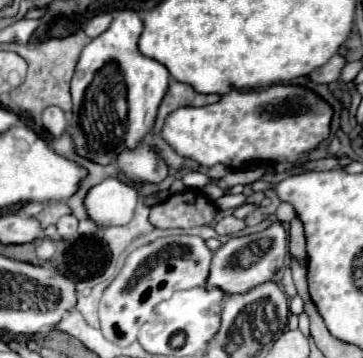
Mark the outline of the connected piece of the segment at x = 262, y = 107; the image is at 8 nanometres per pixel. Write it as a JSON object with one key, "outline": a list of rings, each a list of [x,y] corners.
{"outline":[[[271,85],[267,89],[253,89],[253,91],[239,91],[231,89],[229,93],[221,95],[221,99],[213,105],[203,107],[183,107],[175,109],[167,115],[167,121],[161,129],[161,139],[167,141],[177,155],[185,159],[193,159],[203,167],[213,167],[217,163],[227,165],[229,169],[247,169],[255,163],[295,163],[301,157],[309,155],[329,137],[333,119],[333,109],[327,101],[315,95],[309,89],[299,85]]]}

